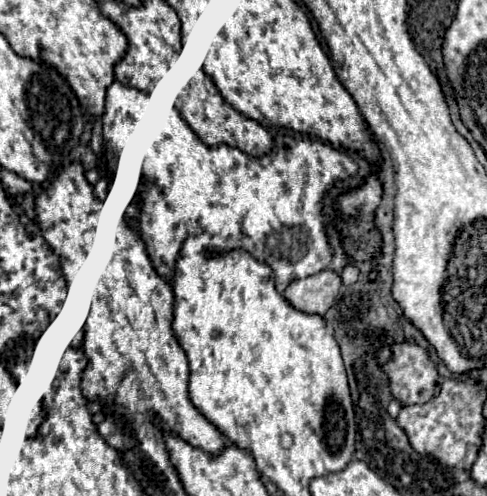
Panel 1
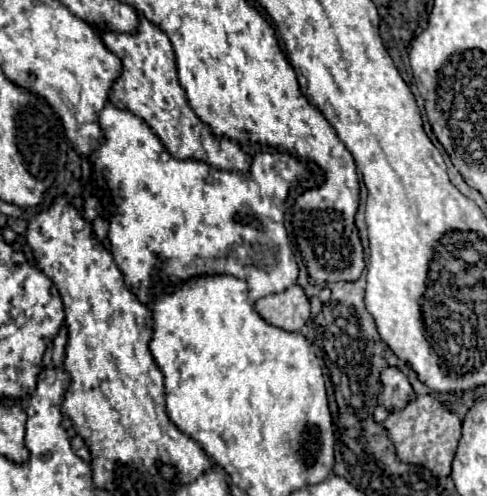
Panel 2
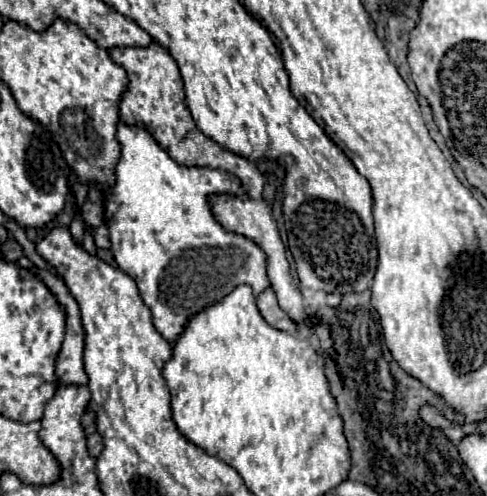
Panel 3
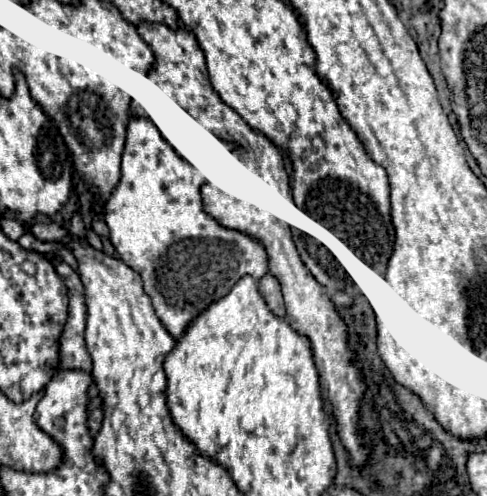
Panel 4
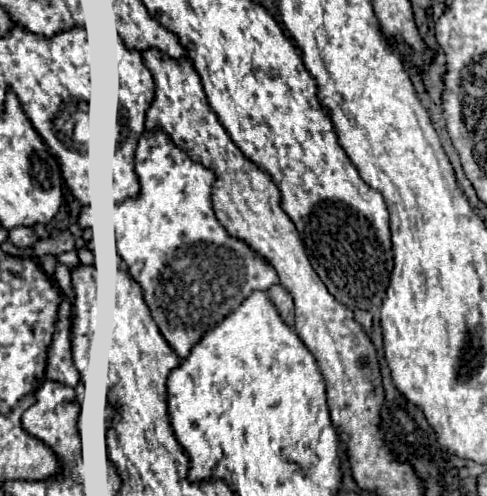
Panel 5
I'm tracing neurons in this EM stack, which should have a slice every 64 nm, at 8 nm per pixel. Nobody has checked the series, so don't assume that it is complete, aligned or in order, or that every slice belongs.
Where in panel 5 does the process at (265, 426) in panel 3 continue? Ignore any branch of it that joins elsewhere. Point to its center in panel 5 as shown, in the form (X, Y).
(249, 407)

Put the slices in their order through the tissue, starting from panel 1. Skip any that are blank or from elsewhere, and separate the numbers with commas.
1, 2, 3, 4, 5

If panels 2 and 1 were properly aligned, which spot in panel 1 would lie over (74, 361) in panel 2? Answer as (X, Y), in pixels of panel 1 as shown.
(99, 347)

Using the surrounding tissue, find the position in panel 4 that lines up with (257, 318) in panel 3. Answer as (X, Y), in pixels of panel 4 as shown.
(260, 305)

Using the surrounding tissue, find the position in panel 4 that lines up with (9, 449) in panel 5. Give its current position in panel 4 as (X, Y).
(24, 445)

